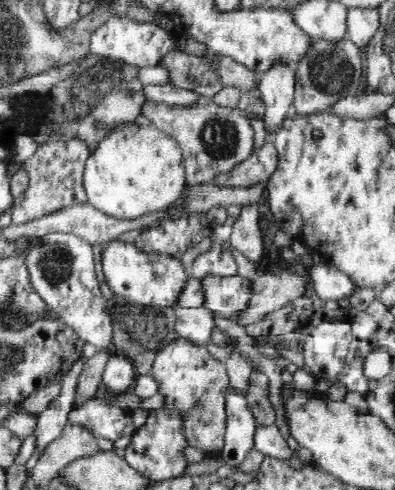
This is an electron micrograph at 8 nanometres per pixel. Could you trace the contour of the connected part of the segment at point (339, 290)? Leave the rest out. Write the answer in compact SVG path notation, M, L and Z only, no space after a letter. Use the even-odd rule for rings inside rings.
M332 264L313 265L308 269L311 290L318 293L324 300L340 300L354 296L361 286L345 272L338 270Z

